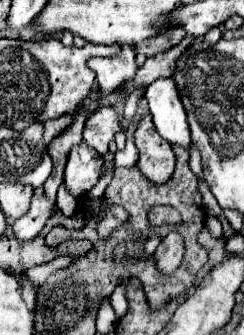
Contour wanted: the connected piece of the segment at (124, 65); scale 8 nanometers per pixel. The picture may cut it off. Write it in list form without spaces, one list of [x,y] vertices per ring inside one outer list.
[[[121,46],[119,56],[107,58],[91,58],[89,68],[95,70],[99,88],[107,92],[115,92],[121,88],[129,78],[133,78],[137,64],[135,64],[135,50],[133,46]]]

